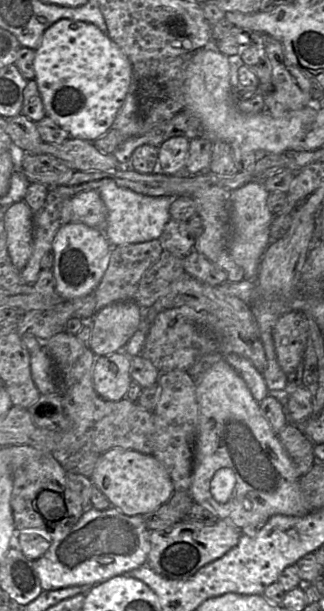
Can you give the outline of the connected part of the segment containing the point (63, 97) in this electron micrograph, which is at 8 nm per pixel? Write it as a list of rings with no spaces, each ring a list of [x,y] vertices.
[[[70,19],[59,20],[44,32],[41,39],[41,43],[38,49],[36,50],[34,69],[35,69],[35,81],[37,82],[41,94],[46,115],[52,118],[65,130],[67,130],[71,137],[80,138],[90,142],[100,139],[101,137],[106,135],[107,132],[111,129],[119,111],[121,110],[125,102],[125,99],[131,89],[133,82],[133,62],[124,54],[124,52],[109,37],[109,35],[104,34],[94,24],[84,21],[74,21]]]

